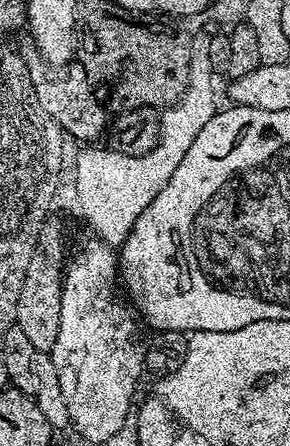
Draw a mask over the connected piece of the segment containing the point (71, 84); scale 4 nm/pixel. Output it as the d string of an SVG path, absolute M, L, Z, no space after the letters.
M18 50L23 56L26 68L30 72L30 82L34 84L34 92L38 96L38 104L46 116L50 116L69 139L77 138L80 144L92 144L95 138L105 137L110 126L110 114L104 105L96 99L90 80L79 62L73 60L67 66L59 67L48 62L38 50Z

